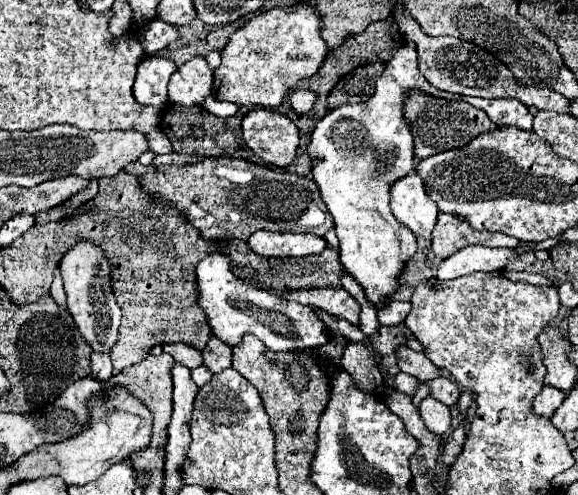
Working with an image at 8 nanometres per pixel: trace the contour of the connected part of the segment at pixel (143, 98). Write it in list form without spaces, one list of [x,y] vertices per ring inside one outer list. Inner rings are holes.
[[[148,56],[138,64],[134,82],[134,98],[140,104],[162,108],[168,102],[168,78],[176,72],[176,62],[162,56]]]

